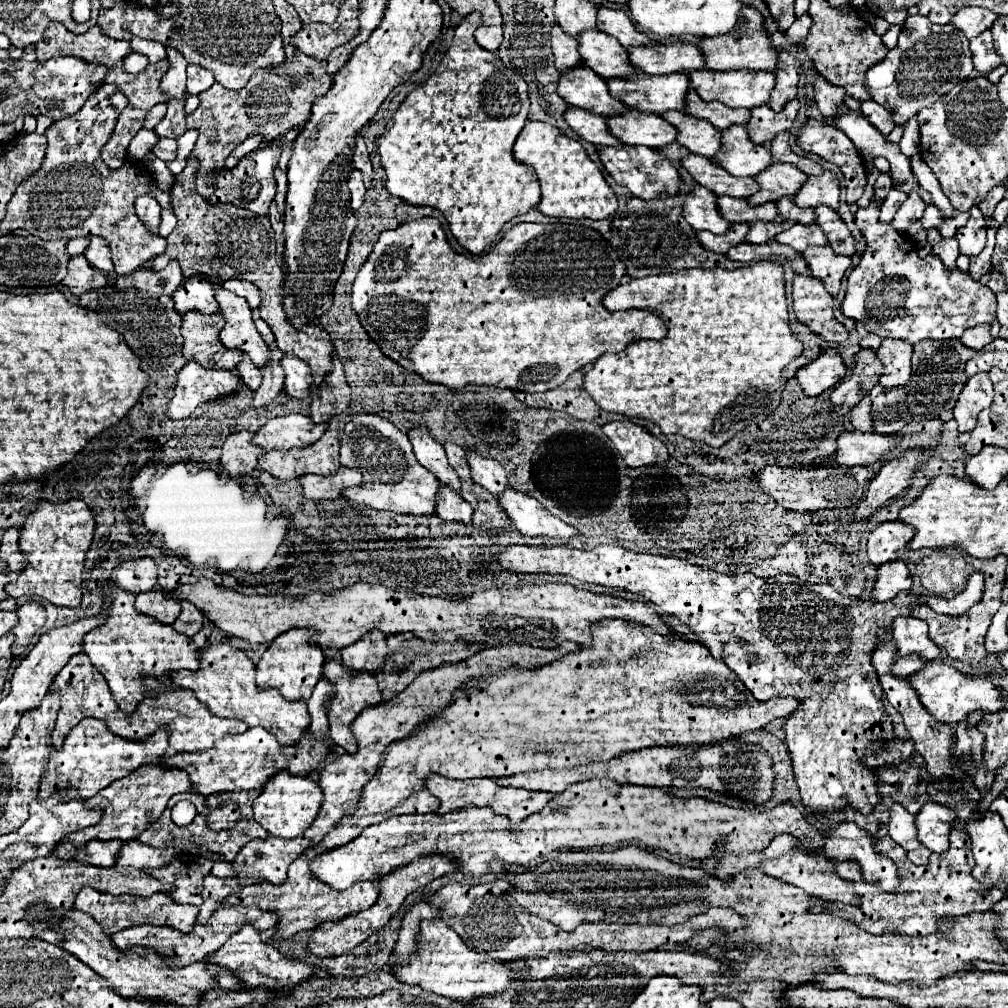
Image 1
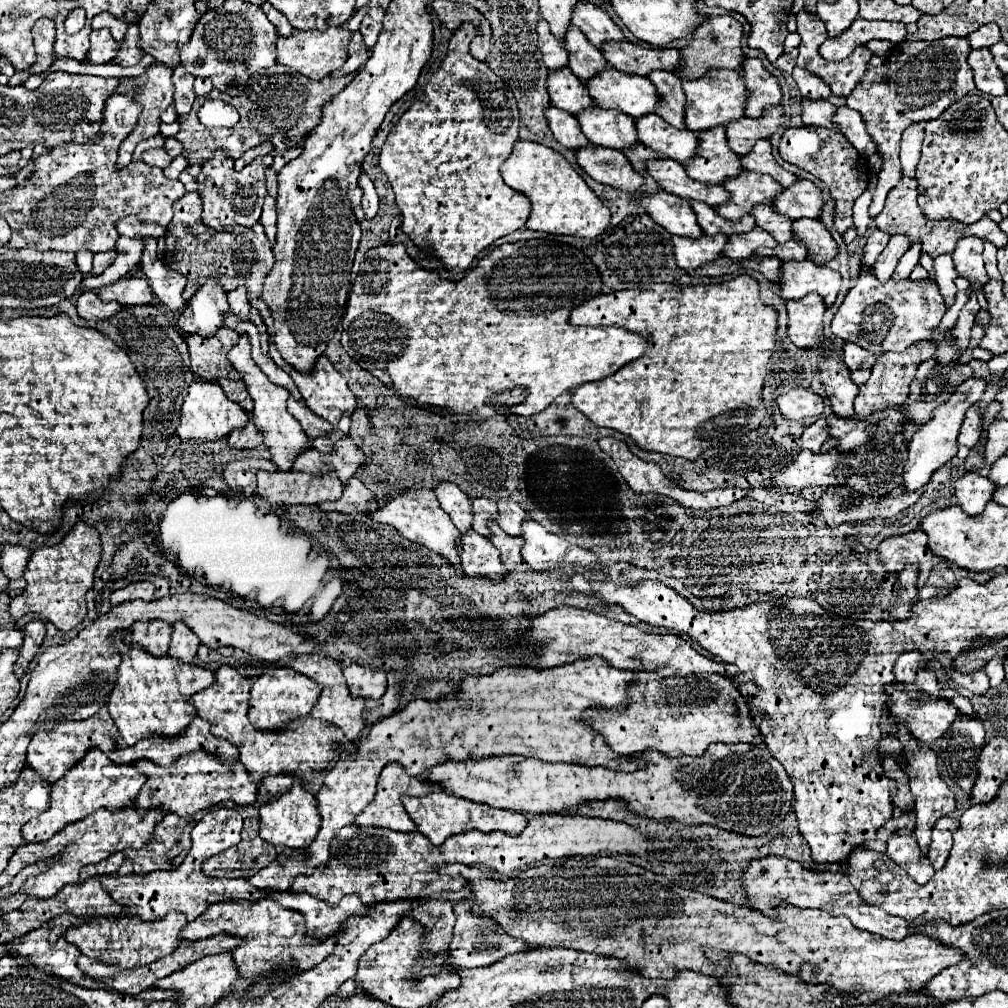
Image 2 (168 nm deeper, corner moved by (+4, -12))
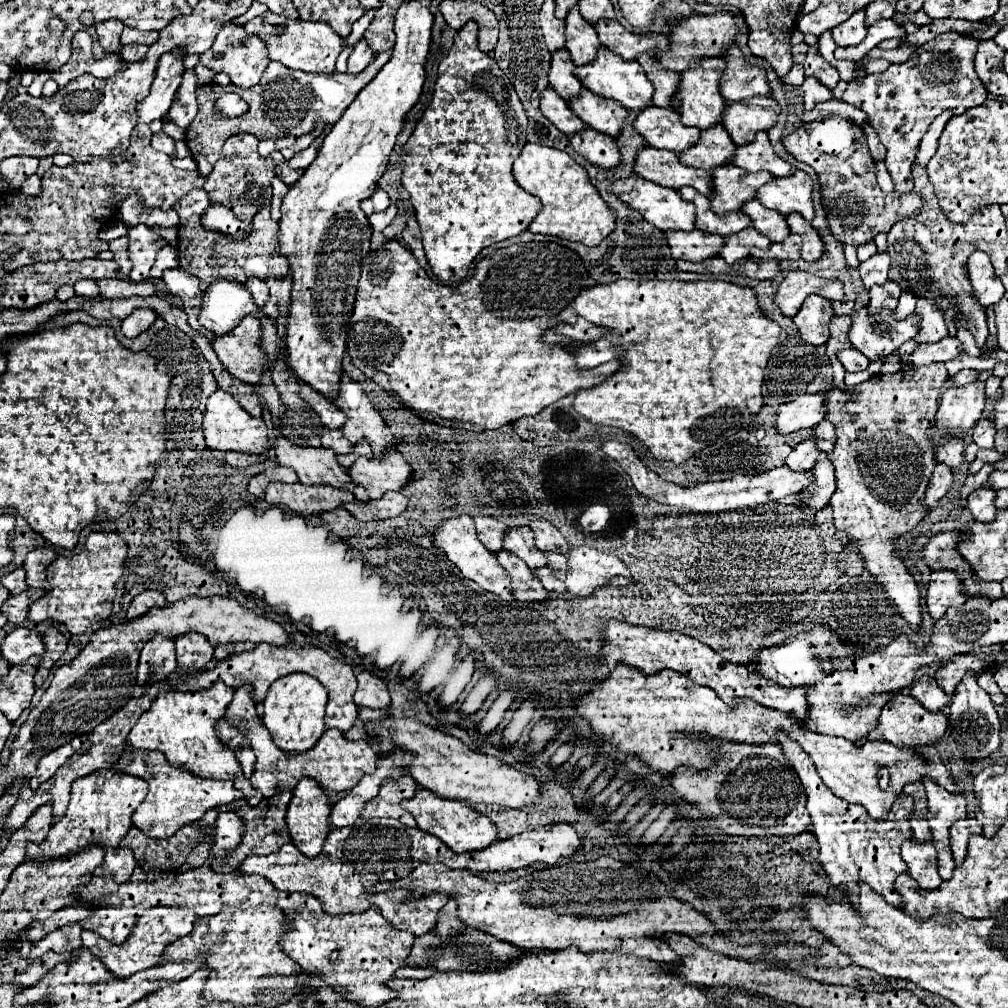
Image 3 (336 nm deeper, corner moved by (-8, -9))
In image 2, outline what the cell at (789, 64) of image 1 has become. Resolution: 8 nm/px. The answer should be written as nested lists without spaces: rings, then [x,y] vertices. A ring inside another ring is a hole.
[[[744,59],[742,61],[742,77],[748,89],[748,99],[744,105],[746,117],[760,117],[766,105],[778,105],[782,99],[782,91],[778,87],[778,79],[772,77],[760,59]]]

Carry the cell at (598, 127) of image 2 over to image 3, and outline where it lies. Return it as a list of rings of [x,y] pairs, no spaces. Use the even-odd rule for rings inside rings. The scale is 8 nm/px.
[[[584,90],[578,98],[570,100],[574,114],[590,128],[616,138],[622,132],[622,126],[628,118],[628,110],[620,106],[620,102],[608,100],[604,96],[596,96]]]

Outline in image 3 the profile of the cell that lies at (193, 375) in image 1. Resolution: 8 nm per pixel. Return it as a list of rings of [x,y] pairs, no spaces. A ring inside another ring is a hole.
[[[218,388],[208,396],[206,402],[206,414],[202,422],[202,432],[208,448],[216,450],[240,450],[240,452],[250,452],[250,454],[262,454],[270,448],[268,440],[268,428],[262,418],[252,418],[226,390]]]

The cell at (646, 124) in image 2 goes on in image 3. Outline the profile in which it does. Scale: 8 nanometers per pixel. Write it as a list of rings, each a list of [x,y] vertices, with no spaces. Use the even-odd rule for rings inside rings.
[[[658,106],[642,110],[634,120],[634,128],[644,136],[648,146],[672,150],[676,154],[692,148],[700,138],[700,130],[684,126],[676,110]]]

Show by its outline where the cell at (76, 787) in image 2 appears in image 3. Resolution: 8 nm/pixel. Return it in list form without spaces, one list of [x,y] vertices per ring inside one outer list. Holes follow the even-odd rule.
[[[118,768],[108,770],[96,770],[96,774],[88,774],[84,778],[78,778],[72,784],[70,804],[66,814],[50,826],[50,832],[42,844],[28,842],[26,856],[28,858],[58,858],[72,852],[78,852],[80,848],[100,844],[104,848],[118,848],[118,842],[122,836],[128,834],[132,828],[132,812],[140,806],[140,802],[146,798],[148,782],[142,778],[132,778],[130,774],[120,774]]]

